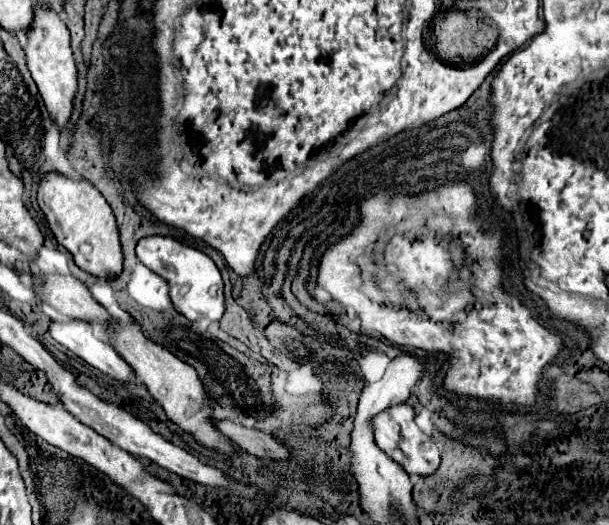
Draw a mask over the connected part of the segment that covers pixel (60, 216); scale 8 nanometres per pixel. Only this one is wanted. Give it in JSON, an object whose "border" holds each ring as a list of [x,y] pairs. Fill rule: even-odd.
{"border":[[[48,173],[38,189],[38,205],[44,211],[56,241],[72,253],[74,263],[80,269],[100,279],[112,279],[124,271],[124,253],[114,211],[92,183]]]}

